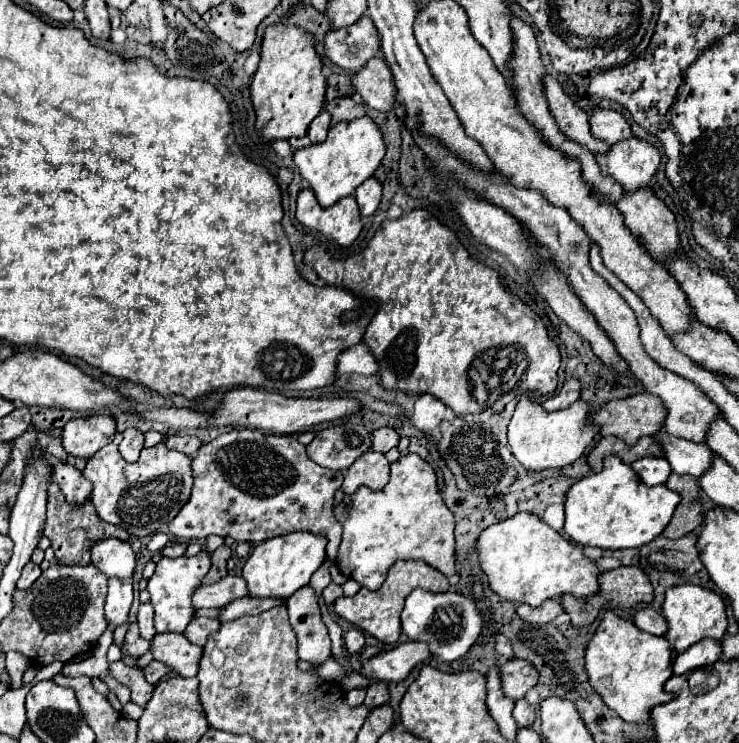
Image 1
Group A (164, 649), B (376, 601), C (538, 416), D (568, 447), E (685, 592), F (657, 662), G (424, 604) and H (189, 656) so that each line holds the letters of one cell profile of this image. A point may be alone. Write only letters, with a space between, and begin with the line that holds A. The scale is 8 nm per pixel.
A H
B
C D
E
F
G

